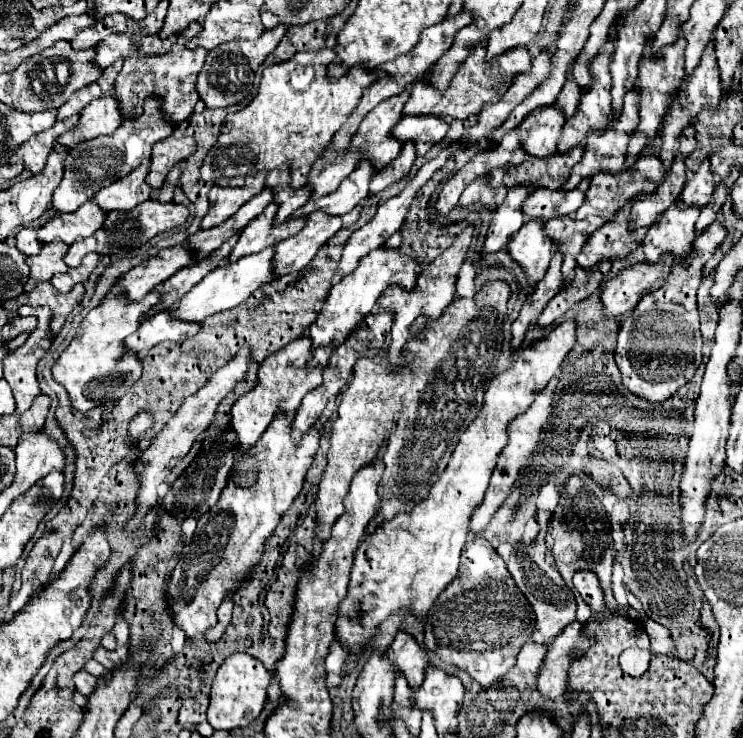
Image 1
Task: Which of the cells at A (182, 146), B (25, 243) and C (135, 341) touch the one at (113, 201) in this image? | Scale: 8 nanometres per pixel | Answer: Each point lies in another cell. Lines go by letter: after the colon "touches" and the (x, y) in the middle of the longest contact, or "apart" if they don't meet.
A: touches (146, 176)
B: apart
C: apart

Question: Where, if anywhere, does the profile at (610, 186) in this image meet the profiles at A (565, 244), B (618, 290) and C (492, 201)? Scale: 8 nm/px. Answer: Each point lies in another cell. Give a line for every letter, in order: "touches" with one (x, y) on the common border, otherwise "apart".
A: touches (588, 216)
B: apart
C: apart

